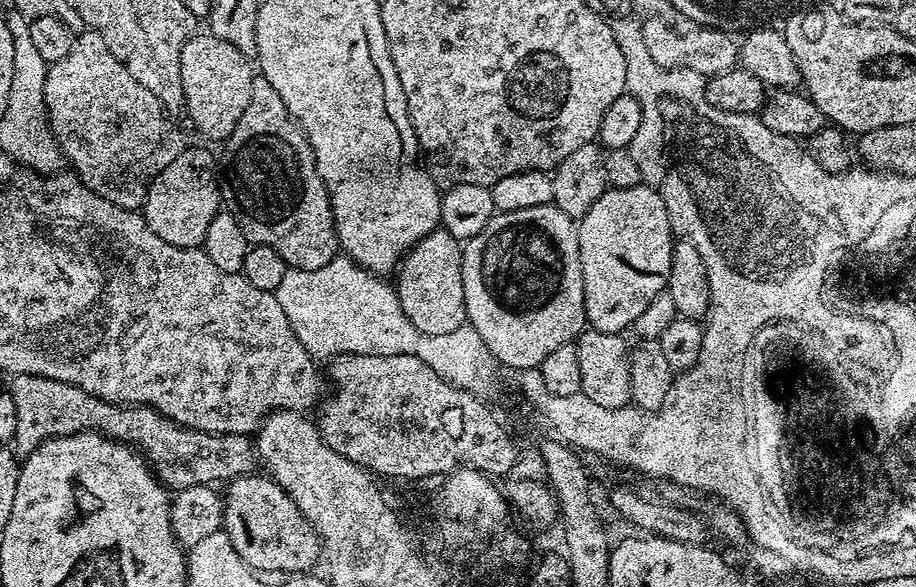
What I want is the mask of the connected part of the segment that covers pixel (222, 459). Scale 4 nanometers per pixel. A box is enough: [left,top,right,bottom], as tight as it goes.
[10,376,258,490]

